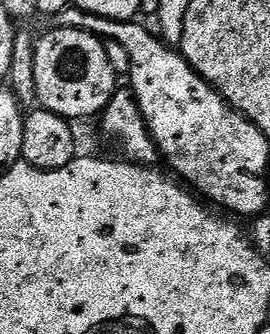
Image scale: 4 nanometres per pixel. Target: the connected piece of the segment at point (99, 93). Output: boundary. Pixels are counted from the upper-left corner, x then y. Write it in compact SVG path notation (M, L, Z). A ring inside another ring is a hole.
M58 27L49 32L49 35L39 36L34 53L39 106L69 121L99 116L118 89L118 76L110 65L110 57L106 57L104 40L73 27Z

